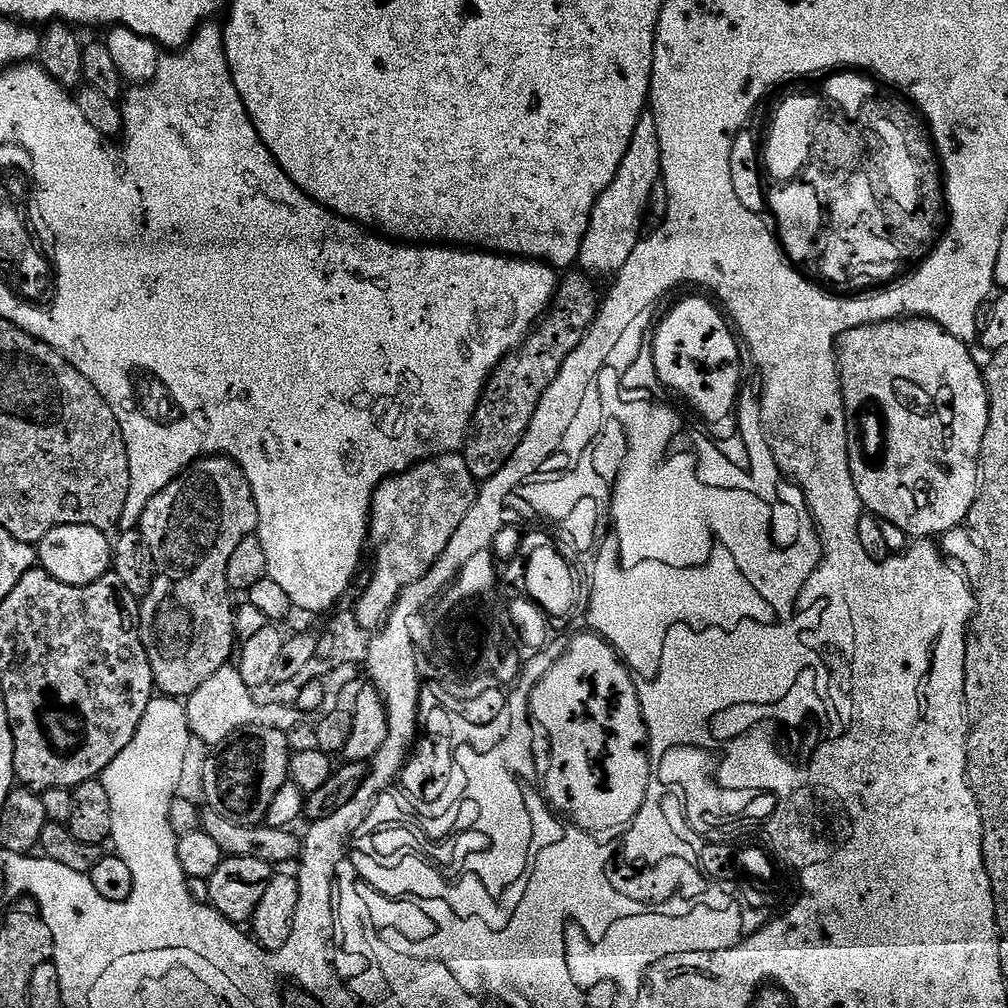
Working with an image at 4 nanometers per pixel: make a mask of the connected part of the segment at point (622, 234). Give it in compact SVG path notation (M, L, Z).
M645 110L640 116L634 138L626 150L626 158L622 158L622 166L618 166L618 174L614 174L614 182L600 196L596 197L596 205L592 211L592 217L588 223L588 232L584 235L584 241L580 247L579 267L585 273L609 272L615 274L622 266L626 266L626 258L634 254L634 250L640 245L642 232L640 233L640 215L652 196L652 191L657 191L660 175L660 147L658 146L658 126L656 117L651 111Z

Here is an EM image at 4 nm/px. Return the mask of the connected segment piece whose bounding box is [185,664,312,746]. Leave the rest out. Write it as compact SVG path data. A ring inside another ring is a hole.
M227 664L218 670L209 681L204 682L190 697L187 697L188 727L195 739L200 739L211 746L219 746L230 734L250 725L258 724L264 728L277 729L279 732L291 733L296 726L311 723L311 715L299 708L284 704L258 704L253 691L242 680L239 667Z

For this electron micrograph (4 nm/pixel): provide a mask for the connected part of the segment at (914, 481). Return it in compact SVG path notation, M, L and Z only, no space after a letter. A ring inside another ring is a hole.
M905 318L903 320L883 320L880 324L867 324L861 328L851 328L846 334L842 334L836 345L836 367L840 369L840 389L844 395L844 409L846 410L846 422L848 423L848 457L850 458L850 474L854 478L854 490L858 490L858 498L865 509L868 508L876 515L876 518L886 522L894 522L895 526L903 530L910 538L940 538L952 528L961 527L967 521L968 512L974 506L976 495L980 492L980 451L982 450L982 438L986 434L988 425L988 387L984 385L984 372L976 365L972 352L965 341L954 338L942 326L938 326L935 320L927 318Z

